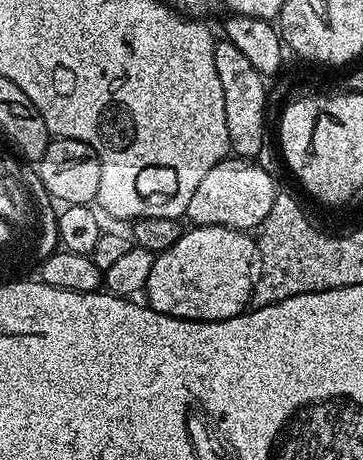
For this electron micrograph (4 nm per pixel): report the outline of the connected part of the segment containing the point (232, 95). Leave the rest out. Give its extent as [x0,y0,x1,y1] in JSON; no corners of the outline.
[213,39,267,159]

